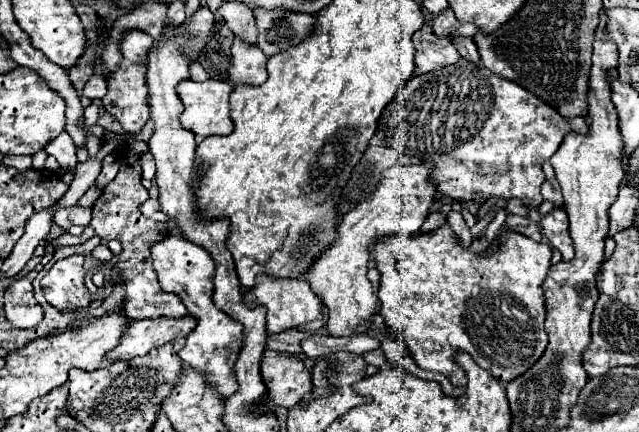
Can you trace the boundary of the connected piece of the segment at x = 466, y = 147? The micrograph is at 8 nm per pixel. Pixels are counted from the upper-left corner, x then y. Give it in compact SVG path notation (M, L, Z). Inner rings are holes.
M459 59L459 63L455 63L453 67L443 67L441 71L409 79L393 97L393 101L385 107L379 119L377 139L421 161L431 161L435 165L431 173L435 189L441 195L463 203L463 207L467 207L477 217L481 205L491 197L515 197L529 209L539 207L543 203L539 189L545 181L543 163L559 149L563 137L569 133L587 135L589 127L585 119L561 119L561 115L557 115L553 107L541 103L541 99L537 99L533 93L525 91L517 83L501 79L481 65L465 63L463 59Z

